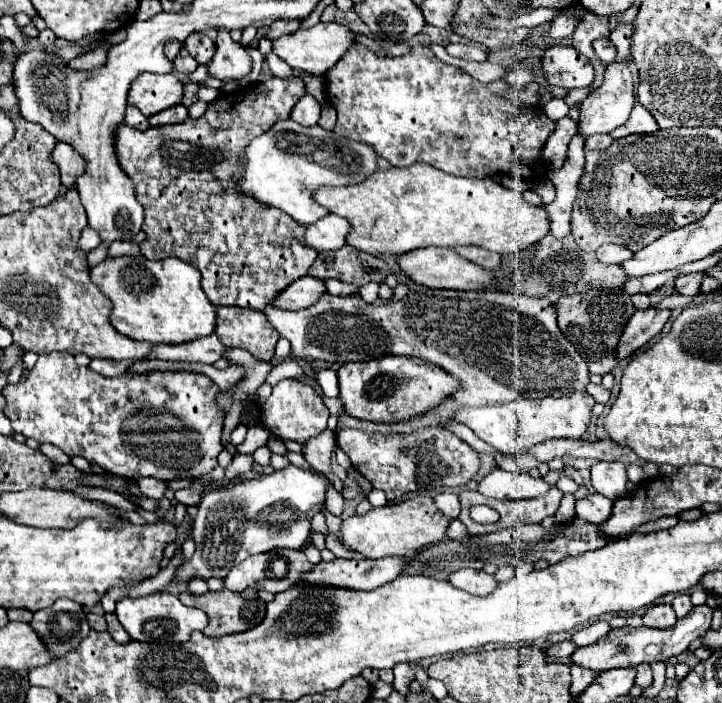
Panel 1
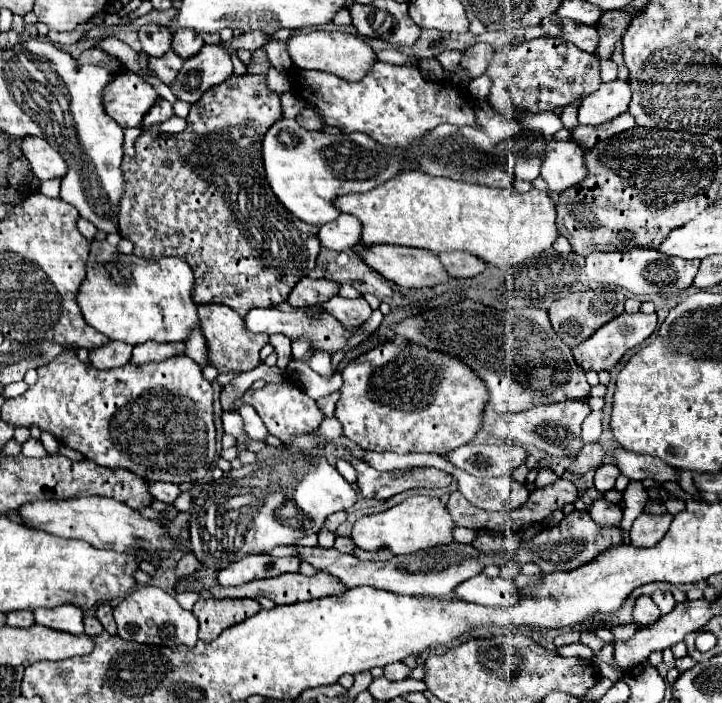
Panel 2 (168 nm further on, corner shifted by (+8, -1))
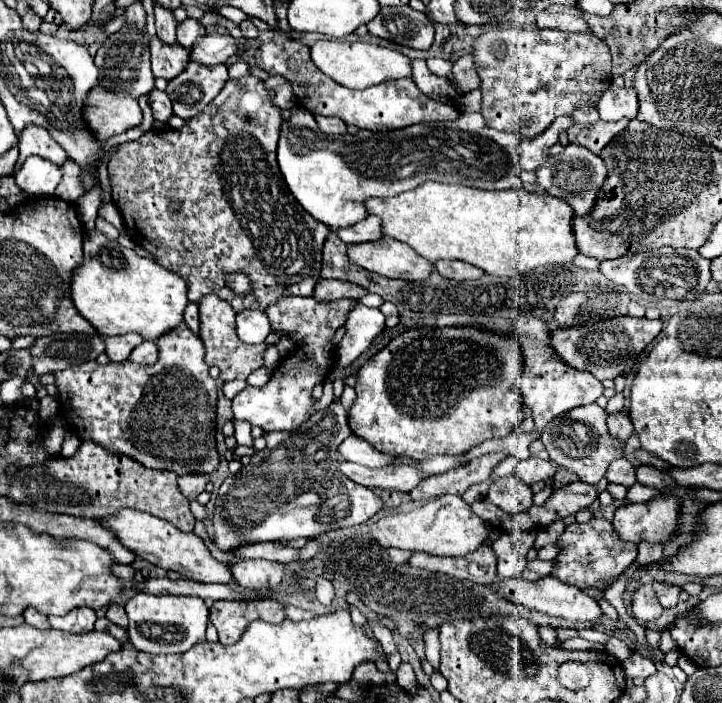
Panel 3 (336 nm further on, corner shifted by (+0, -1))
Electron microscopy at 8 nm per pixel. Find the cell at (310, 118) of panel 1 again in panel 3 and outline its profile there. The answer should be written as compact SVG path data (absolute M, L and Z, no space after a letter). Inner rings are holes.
M314 116L320 130L324 134L346 134L346 124L340 118L330 118L330 116Z

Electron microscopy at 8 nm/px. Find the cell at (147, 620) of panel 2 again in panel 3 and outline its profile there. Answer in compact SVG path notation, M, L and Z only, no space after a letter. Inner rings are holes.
M138 592L128 600L126 614L130 620L130 642L142 652L180 654L184 650L190 650L194 644L206 640L208 606L202 598L196 596L154 596Z

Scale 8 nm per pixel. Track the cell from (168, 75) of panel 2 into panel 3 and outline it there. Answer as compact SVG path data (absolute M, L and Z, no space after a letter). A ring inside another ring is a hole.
M158 38L150 42L152 52L152 72L156 78L172 80L176 78L190 62L190 54L180 44L162 44Z

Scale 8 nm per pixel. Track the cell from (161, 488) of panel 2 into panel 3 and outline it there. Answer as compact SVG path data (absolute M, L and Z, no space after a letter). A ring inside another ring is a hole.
M188 474L188 476L182 476L178 480L178 488L180 492L188 498L188 500L194 500L200 492L204 492L204 486L210 478L208 476L200 476L200 474Z

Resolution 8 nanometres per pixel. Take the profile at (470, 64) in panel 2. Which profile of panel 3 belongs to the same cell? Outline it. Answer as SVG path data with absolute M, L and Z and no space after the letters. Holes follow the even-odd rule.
M466 54L466 56L462 56L462 58L458 58L454 62L452 78L460 86L462 92L470 92L470 90L480 88L478 68L476 68L476 62L474 62L474 56L472 54Z

